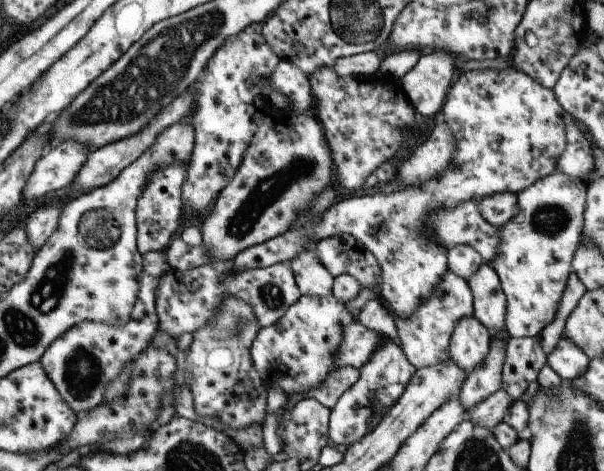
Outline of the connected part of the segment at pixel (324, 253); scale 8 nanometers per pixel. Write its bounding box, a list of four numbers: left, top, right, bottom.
[315,234,382,294]

